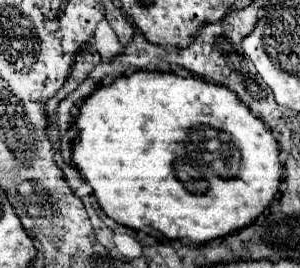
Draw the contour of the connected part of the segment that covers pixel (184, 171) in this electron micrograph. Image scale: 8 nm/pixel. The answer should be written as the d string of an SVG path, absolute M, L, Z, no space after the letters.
M139 70L129 76L115 78L111 84L101 84L79 108L79 116L75 120L75 126L79 130L79 138L73 142L73 162L79 168L85 182L93 188L93 194L101 206L101 210L113 218L117 224L123 224L127 228L145 230L153 236L163 236L167 240L189 240L189 242L211 242L215 238L227 236L247 224L251 224L275 198L279 192L279 184L283 178L283 166L279 162L279 144L273 138L271 130L251 114L251 110L237 98L237 94L221 84L207 82L203 78L181 78L173 72L147 72Z

